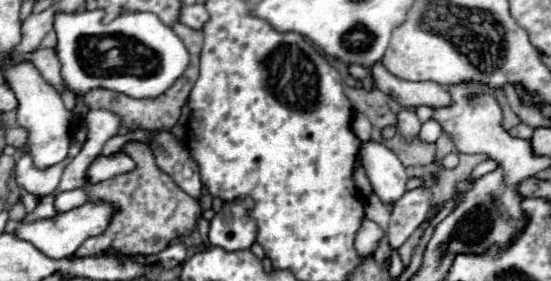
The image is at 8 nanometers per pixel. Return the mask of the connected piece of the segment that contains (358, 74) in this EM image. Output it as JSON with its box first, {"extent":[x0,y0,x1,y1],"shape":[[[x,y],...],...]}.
{"extent":[349,65,373,89],"shape":[[[351,65],[349,73],[351,73],[357,81],[361,81],[365,89],[371,89],[371,87],[373,87],[373,81],[371,81],[371,71],[369,71],[369,69],[359,69],[359,65]]]}

